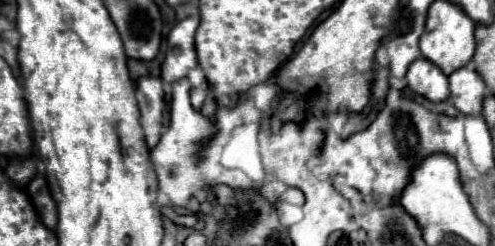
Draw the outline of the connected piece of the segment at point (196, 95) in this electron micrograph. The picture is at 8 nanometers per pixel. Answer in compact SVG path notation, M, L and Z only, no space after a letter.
M201 82L199 86L191 88L191 104L193 104L195 110L201 108L201 104L203 104L203 100L205 100L207 92L209 92L209 84L207 84L207 82Z

